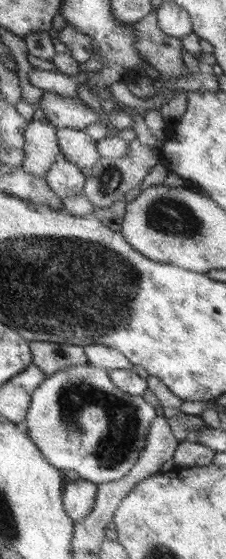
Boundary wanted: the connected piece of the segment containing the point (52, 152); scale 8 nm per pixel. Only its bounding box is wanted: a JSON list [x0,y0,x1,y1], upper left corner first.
[21,121,61,178]

